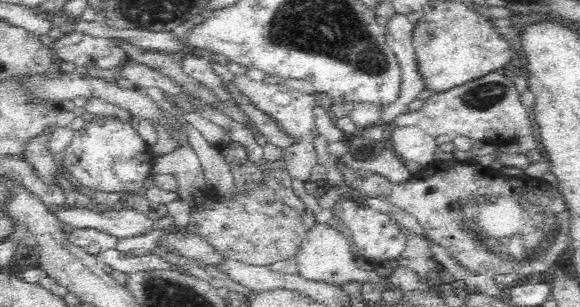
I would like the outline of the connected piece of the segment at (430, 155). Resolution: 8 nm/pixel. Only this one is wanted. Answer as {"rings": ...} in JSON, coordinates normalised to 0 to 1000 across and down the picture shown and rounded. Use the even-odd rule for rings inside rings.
{"rings":[[[717,414],[681,417],[669,436],[669,459],[683,515],[697,531],[710,524],[738,544],[759,511],[750,450]]]}

